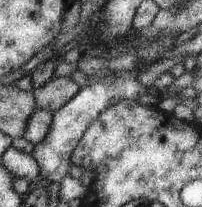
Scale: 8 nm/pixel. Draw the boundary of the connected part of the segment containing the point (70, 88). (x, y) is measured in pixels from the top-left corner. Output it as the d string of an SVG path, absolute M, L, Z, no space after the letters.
M53 76L43 86L34 88L31 92L36 100L36 109L54 113L68 103L80 90L81 87L69 77Z

